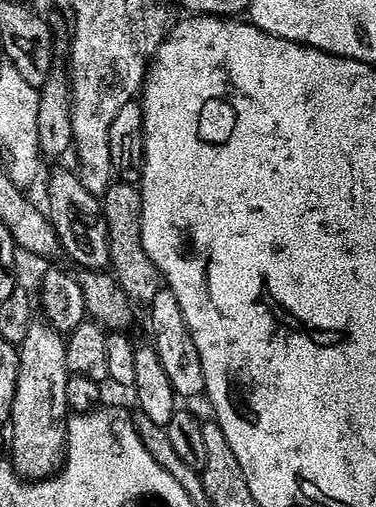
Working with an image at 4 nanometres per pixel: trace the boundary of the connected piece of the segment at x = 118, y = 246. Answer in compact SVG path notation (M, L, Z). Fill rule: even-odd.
M123 181L109 183L102 196L102 206L109 237L111 274L115 275L118 285L133 304L152 303L154 293L162 290L162 276L142 245L142 197L139 186Z

